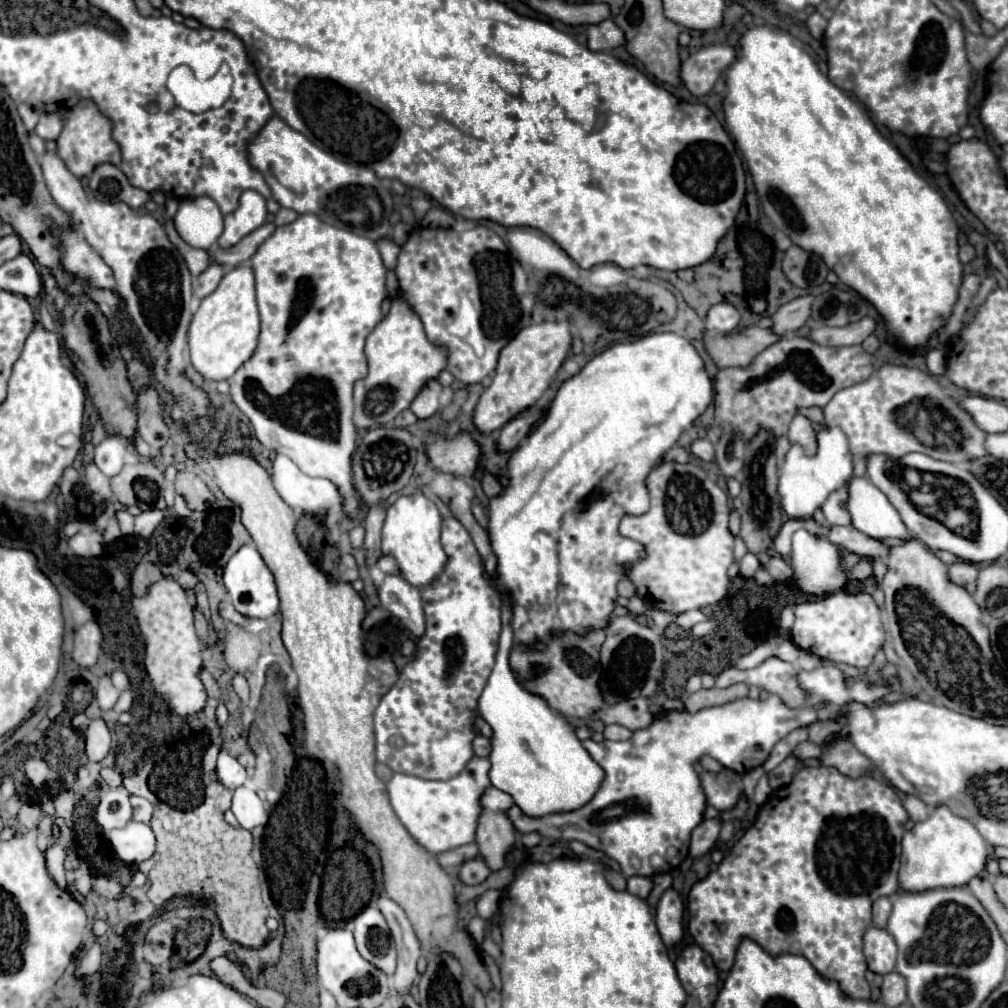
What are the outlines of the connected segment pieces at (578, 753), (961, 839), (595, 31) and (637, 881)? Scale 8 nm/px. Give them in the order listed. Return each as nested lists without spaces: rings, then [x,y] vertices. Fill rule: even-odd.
[[[501,594],[501,638],[495,666],[483,688],[477,714],[493,728],[491,736],[491,770],[489,780],[495,788],[507,792],[521,812],[529,818],[543,818],[549,814],[573,812],[585,806],[599,790],[605,772],[585,750],[575,734],[573,722],[549,708],[545,698],[525,690],[517,674],[509,666],[509,652],[513,646],[513,596]]]
[[[939,804],[927,820],[917,822],[903,834],[899,884],[907,892],[963,886],[985,870],[987,854],[987,842],[979,830],[969,820],[955,816],[945,804]]]
[[[607,18],[599,24],[587,26],[587,46],[589,46],[589,50],[609,52],[609,50],[621,46],[623,42],[625,42],[625,36],[615,26],[615,22],[611,18]]]
[[[631,876],[627,878],[627,892],[639,896],[639,898],[647,898],[649,892],[653,890],[653,880],[647,876]]]

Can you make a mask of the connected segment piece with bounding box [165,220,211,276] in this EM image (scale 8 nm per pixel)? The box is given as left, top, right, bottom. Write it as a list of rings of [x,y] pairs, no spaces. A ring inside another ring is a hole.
[[[171,220],[165,224],[165,230],[167,230],[167,236],[169,236],[171,244],[173,244],[173,246],[179,250],[179,254],[183,256],[189,272],[191,272],[193,276],[201,274],[201,270],[205,270],[205,266],[209,266],[209,262],[211,262],[211,260],[209,260],[209,254],[207,254],[205,250],[193,248],[193,246],[189,246],[187,242],[183,242],[183,240],[179,238],[177,230],[173,228],[173,222],[171,222]]]

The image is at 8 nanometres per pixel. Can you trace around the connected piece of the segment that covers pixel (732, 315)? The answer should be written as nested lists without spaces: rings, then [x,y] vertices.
[[[721,302],[721,304],[715,304],[711,306],[711,310],[707,312],[707,330],[717,330],[721,334],[729,334],[733,332],[733,328],[737,328],[741,320],[741,314],[739,310],[729,304],[729,302]]]

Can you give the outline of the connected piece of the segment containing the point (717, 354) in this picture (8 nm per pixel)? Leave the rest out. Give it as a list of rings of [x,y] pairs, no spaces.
[[[751,326],[741,334],[721,336],[717,340],[705,340],[709,356],[719,368],[725,366],[751,366],[755,356],[761,354],[767,346],[779,342],[783,336],[775,334],[769,328]]]

